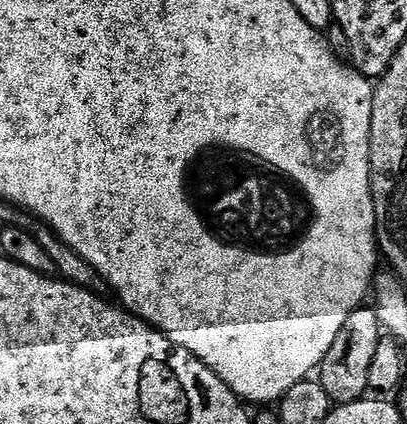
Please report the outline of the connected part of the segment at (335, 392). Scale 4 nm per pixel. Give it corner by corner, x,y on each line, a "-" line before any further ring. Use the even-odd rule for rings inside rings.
360,305
353,313
349,313
349,317
345,317
345,325
341,325
337,341
329,345
329,353
325,353
317,368
317,381
331,398
332,404
354,403
364,398
368,390
369,364
373,361
373,353
377,353
380,338
381,328
374,306

